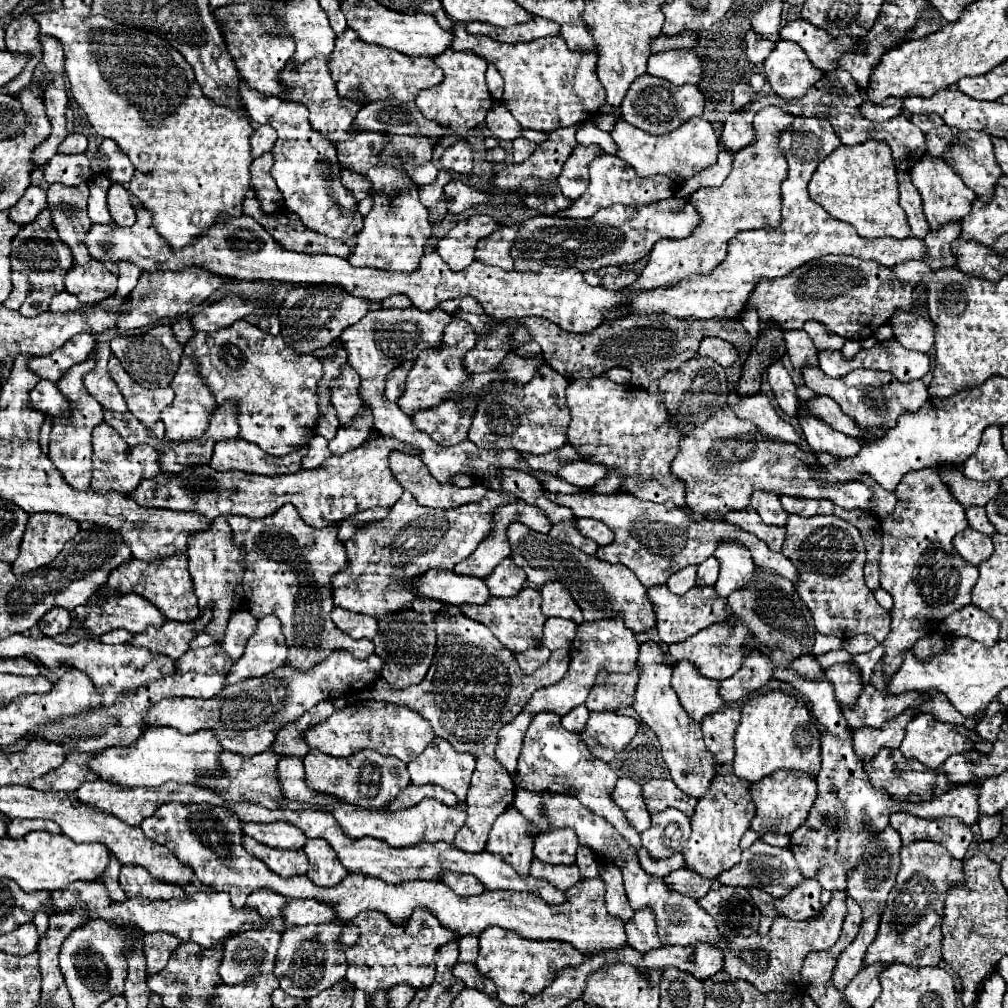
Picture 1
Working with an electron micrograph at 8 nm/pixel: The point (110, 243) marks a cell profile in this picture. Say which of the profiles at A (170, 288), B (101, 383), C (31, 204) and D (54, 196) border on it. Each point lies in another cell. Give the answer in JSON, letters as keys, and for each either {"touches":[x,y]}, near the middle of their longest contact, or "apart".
{"A":{"touches":[157,270]},"B":"apart","C":"apart","D":{"touches":[87,244]}}

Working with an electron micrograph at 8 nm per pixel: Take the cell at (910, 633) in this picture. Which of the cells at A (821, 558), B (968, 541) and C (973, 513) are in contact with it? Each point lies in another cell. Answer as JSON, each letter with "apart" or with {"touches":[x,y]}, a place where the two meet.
{"A":{"touches":[890,627]},"B":{"touches":[958,552]},"C":{"touches":[966,518]}}

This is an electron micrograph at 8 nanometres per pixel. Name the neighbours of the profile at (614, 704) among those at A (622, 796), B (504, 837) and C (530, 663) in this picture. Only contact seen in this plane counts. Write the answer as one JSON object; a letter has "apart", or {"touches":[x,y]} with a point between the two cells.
{"A":"apart","B":"apart","C":"apart"}

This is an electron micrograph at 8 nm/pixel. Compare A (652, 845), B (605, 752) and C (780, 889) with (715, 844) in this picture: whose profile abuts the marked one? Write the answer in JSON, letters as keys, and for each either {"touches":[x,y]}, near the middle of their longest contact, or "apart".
{"A":{"touches":[689,836]},"B":"apart","C":{"touches":[730,868]}}

